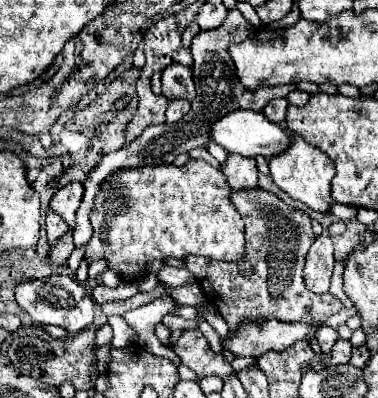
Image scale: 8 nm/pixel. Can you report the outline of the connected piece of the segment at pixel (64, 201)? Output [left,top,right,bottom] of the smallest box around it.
[50,182,84,230]

